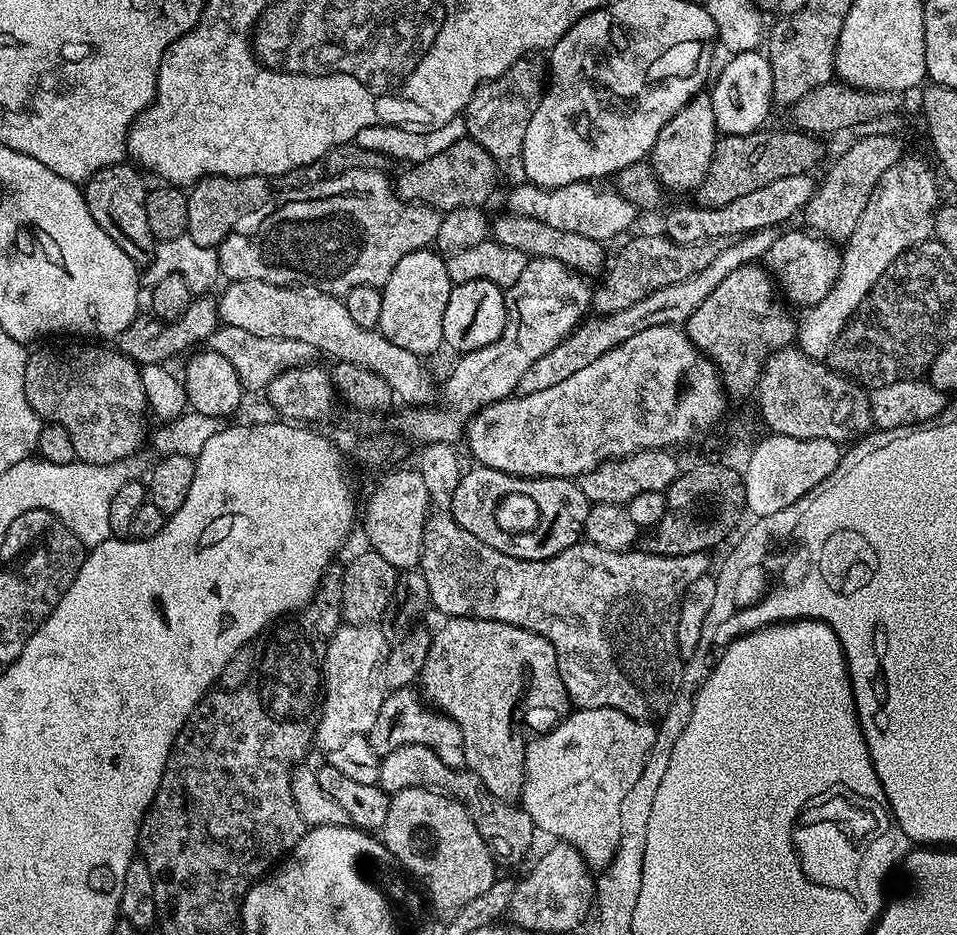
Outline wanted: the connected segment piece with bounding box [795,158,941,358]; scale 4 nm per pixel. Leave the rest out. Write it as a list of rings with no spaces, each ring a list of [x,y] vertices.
[[[898,159],[884,174],[878,179],[878,184],[874,186],[873,193],[870,194],[869,202],[862,212],[854,232],[850,234],[848,240],[843,245],[840,258],[840,273],[830,286],[830,292],[822,302],[818,302],[812,308],[803,313],[799,318],[796,329],[795,343],[800,351],[813,358],[827,357],[832,344],[838,338],[838,334],[848,324],[848,319],[855,316],[864,304],[864,299],[874,290],[878,278],[886,274],[886,266],[893,264],[899,256],[904,255],[904,251],[913,248],[915,244],[920,244],[923,240],[929,239],[933,235],[936,227],[936,209],[941,203],[940,188],[936,185],[936,176],[920,160]]]

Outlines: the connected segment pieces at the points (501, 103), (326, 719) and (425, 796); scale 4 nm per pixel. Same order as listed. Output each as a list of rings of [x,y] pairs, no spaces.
[[[536,58],[516,60],[498,78],[485,80],[462,113],[462,121],[468,127],[467,135],[476,140],[478,146],[482,146],[497,162],[515,161],[522,150],[526,126],[530,126],[530,118],[540,101],[545,80],[545,65],[539,64]]]
[[[349,624],[337,628],[336,633],[328,639],[324,663],[322,665],[322,699],[318,704],[316,717],[315,747],[321,748],[321,753],[327,754],[338,746],[343,746],[346,738],[363,736],[374,726],[378,718],[378,710],[382,708],[382,702],[386,695],[386,689],[382,683],[382,670],[386,655],[385,633],[376,624]]]
[[[407,788],[391,793],[390,811],[386,813],[382,839],[396,863],[420,885],[430,908],[432,904],[434,911],[445,912],[444,916],[448,918],[462,909],[466,902],[484,894],[498,877],[498,865],[478,834],[467,808],[449,796],[438,794],[435,788]]]

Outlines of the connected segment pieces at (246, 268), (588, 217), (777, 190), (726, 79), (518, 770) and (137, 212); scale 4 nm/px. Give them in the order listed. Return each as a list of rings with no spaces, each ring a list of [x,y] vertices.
[[[380,170],[359,173],[358,180],[368,184],[368,188],[360,188],[357,192],[336,192],[333,196],[312,196],[309,200],[288,198],[281,208],[269,214],[268,221],[257,232],[243,236],[240,230],[233,231],[218,246],[219,275],[228,282],[257,280],[271,284],[307,286],[341,298],[363,284],[383,286],[390,278],[394,266],[398,266],[406,254],[417,252],[419,248],[428,248],[435,241],[441,217],[441,213],[429,204],[401,200],[393,181],[388,181],[384,174]]]
[[[583,180],[557,188],[539,188],[536,184],[520,182],[508,196],[507,211],[518,216],[538,218],[558,230],[582,234],[582,238],[609,242],[615,236],[623,237],[623,232],[635,222],[638,209],[626,202],[626,198],[622,198],[622,194],[618,194],[615,187],[596,187],[600,186]]]
[[[815,175],[787,176],[781,180],[770,182],[770,186],[762,186],[762,190],[754,190],[751,194],[742,194],[742,198],[734,198],[726,206],[717,208],[676,208],[664,220],[663,235],[673,240],[675,244],[703,244],[705,242],[723,241],[723,236],[739,238],[750,232],[763,228],[784,226],[792,215],[803,211],[816,192],[818,180]]]
[[[757,50],[738,52],[727,58],[729,60],[725,62],[724,69],[715,73],[710,84],[717,133],[725,136],[745,136],[751,132],[759,132],[767,125],[764,123],[768,120],[768,110],[774,102],[768,57],[763,51]]]
[[[453,616],[443,622],[445,624],[440,629],[432,632],[432,645],[418,679],[419,691],[433,709],[451,716],[458,730],[462,730],[467,771],[474,773],[484,783],[494,799],[515,801],[523,787],[524,777],[525,741],[516,740],[512,733],[512,715],[520,704],[520,696],[524,696],[526,707],[548,708],[552,716],[563,718],[570,711],[570,701],[558,674],[554,648],[538,634],[506,622],[473,616]]]
[[[121,162],[98,170],[82,184],[84,201],[94,222],[98,222],[98,226],[102,226],[102,230],[106,230],[106,234],[118,242],[120,249],[137,262],[147,261],[154,249],[154,237],[150,234],[150,224],[146,222],[146,183],[143,178],[131,163]]]

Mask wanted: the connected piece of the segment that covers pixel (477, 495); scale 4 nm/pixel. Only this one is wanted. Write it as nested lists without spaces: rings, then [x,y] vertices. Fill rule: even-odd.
[[[472,466],[469,472],[467,469],[461,475],[458,486],[452,491],[451,513],[454,522],[458,522],[458,526],[462,526],[462,530],[468,530],[470,534],[474,534],[474,538],[478,538],[478,542],[486,542],[486,546],[494,546],[494,550],[502,550],[502,554],[510,554],[510,558],[518,558],[519,560],[549,560],[554,554],[558,554],[570,546],[581,543],[589,507],[590,502],[586,498],[586,494],[582,494],[579,483],[575,479],[566,476],[562,478],[554,478],[553,476],[533,476],[531,478],[511,476],[493,468]],[[505,493],[526,494],[534,500],[540,515],[536,528],[524,533],[508,533],[502,530],[502,527],[495,521],[494,511],[497,504],[500,503],[502,494]]]

